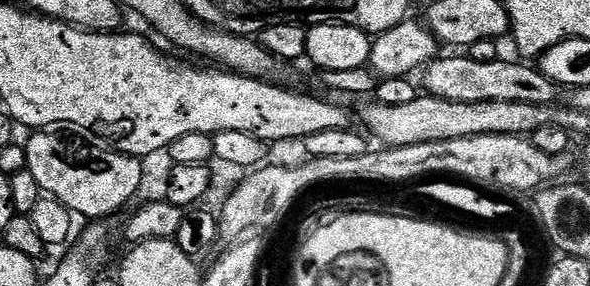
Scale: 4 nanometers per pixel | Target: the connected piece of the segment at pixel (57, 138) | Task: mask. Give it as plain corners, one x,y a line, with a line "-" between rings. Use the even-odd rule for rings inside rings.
39,129
25,143
26,171
37,177
40,192
61,201
76,216
84,215
87,221
106,220
106,215
121,210
138,193
143,183
143,167
138,158
123,155
106,145
86,143
79,133
59,133
55,129

